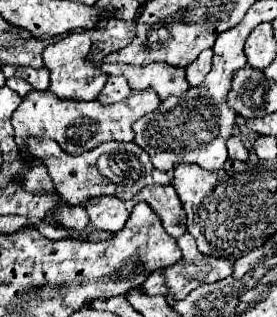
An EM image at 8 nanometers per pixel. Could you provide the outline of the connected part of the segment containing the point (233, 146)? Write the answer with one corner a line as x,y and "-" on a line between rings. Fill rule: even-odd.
232,136
228,140
228,156
230,156
230,160
240,160
240,162
248,160
248,148
242,144
242,140
238,136

